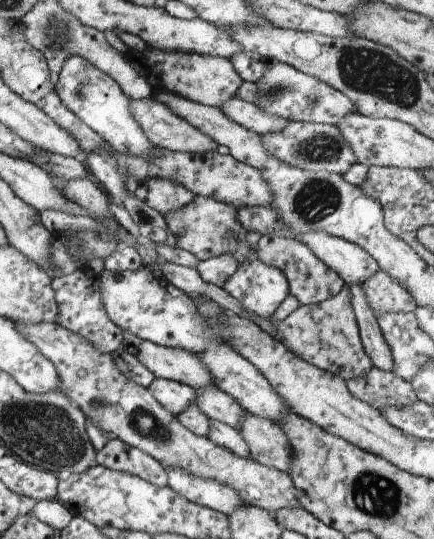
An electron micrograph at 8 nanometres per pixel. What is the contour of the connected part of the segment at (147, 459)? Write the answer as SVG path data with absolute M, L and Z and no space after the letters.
M112 436L104 449L98 452L96 461L110 469L143 477L160 487L166 487L169 484L168 469L160 461L146 450L134 447L122 438Z

